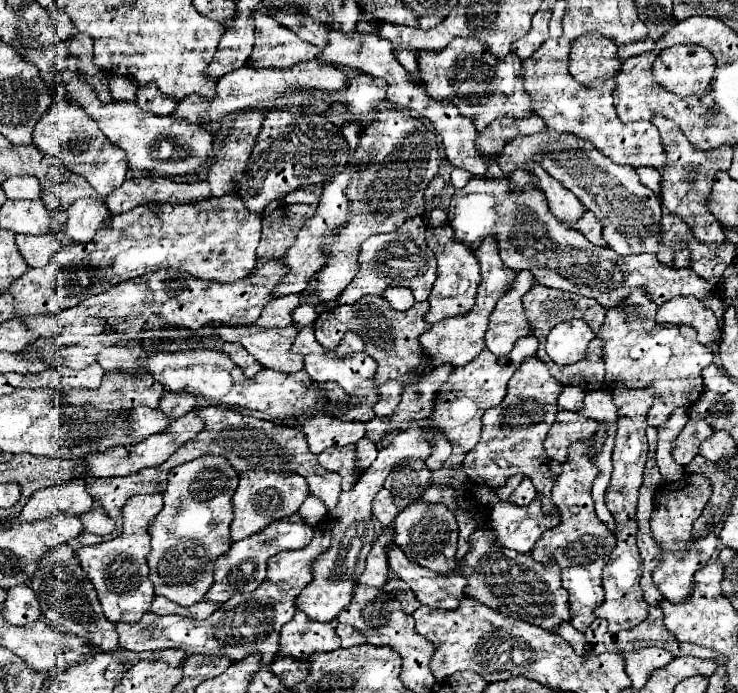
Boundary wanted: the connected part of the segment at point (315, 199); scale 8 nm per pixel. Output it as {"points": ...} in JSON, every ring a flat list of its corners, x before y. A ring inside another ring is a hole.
{"points":[[314,187,314,189,296,189,292,193,288,193,284,197,284,203,306,203,306,205,318,205,320,203,320,195,322,195,322,187]]}

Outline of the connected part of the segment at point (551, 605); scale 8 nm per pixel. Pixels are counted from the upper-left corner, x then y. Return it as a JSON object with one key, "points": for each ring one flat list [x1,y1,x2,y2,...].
{"points":[[470,497,462,499,462,507,470,517,476,517,480,527,472,535,472,551,464,557,460,569,468,577,466,595,474,597,478,603,498,609,504,615,510,615,514,619,538,625,542,629,554,631,562,621,570,621,570,605,568,605,568,593,560,583,560,569,556,563,536,563,530,552,526,554,518,551,504,549,494,543,494,537,490,535,490,507,484,507]]}

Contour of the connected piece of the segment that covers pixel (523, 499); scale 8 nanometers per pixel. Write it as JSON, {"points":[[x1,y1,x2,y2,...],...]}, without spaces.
{"points":[[524,479,518,485,518,489,514,491,514,497,510,497,510,503,514,503,514,505,530,505,534,501,534,497,536,497,536,489,534,489,532,481]]}

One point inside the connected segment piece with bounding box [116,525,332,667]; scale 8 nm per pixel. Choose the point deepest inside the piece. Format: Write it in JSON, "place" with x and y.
{"place":[247,622]}

